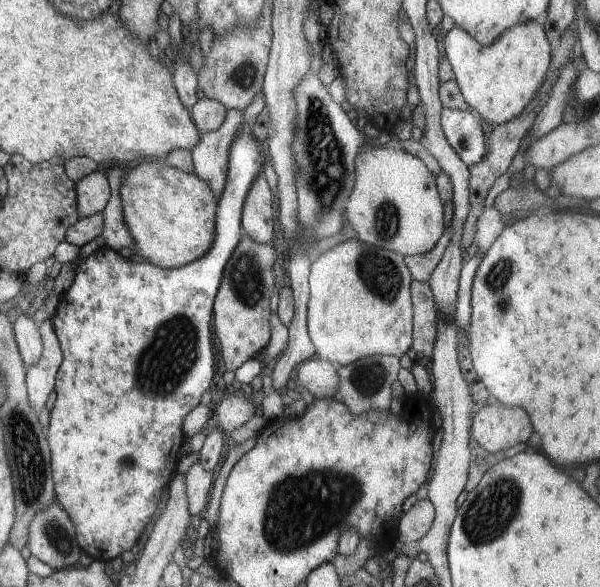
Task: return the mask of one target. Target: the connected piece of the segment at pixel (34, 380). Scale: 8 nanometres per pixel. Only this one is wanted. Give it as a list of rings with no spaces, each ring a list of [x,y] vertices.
[[[49,318],[43,320],[38,330],[42,341],[42,352],[40,358],[26,368],[24,377],[28,402],[33,409],[41,408],[47,402],[49,392],[53,390],[55,370],[61,364],[61,350],[51,320]]]

